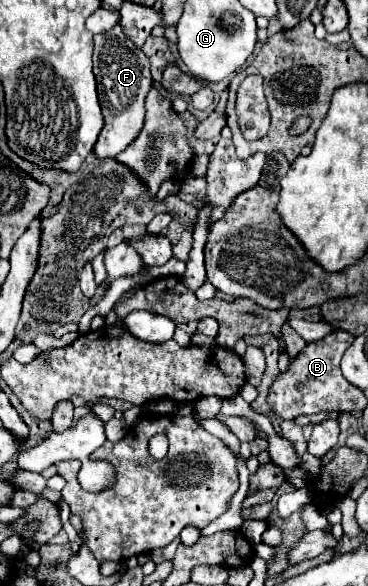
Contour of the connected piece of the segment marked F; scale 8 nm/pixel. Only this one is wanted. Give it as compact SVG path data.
M115 29L95 35L95 55L93 55L93 73L97 79L97 91L101 109L105 113L105 127L97 139L95 153L101 157L115 157L127 145L135 141L145 125L145 97L153 89L151 65L147 55L131 41L123 39Z

